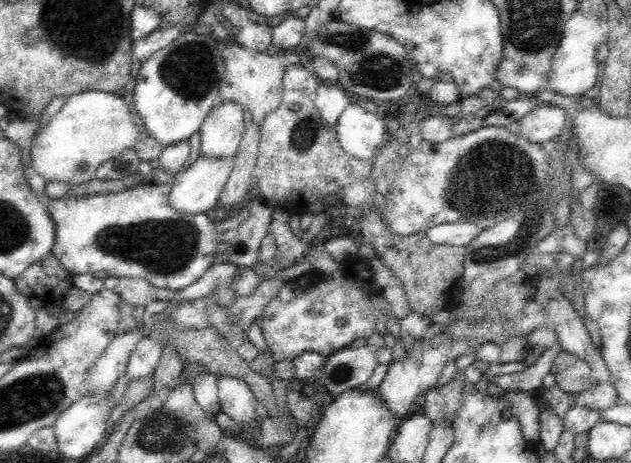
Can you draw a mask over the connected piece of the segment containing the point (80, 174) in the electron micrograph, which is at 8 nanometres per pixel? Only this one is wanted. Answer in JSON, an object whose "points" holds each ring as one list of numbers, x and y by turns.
{"points":[[101,91,77,93,77,95,69,97,59,113,52,117,53,119,49,123,41,123,39,129,35,131,33,141,31,141,30,161,35,171,48,182,59,180,71,187,91,181,96,177,97,166,101,165,103,161,119,157,125,149,134,148,135,141,142,129,132,104,127,105,125,99,111,95,111,93,101,93]]}

